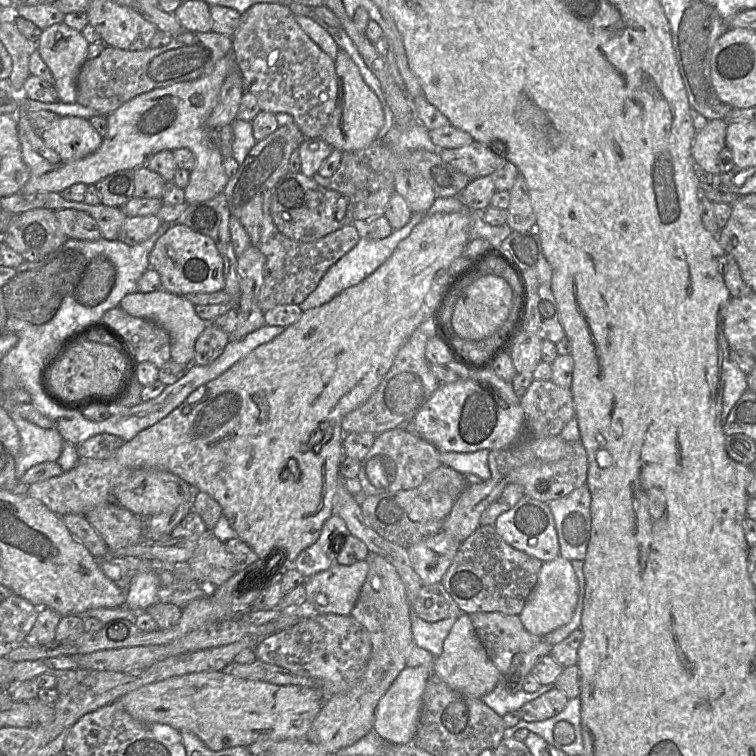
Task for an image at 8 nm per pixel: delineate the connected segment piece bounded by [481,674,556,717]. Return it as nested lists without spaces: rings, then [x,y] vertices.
[[[503,674],[495,688],[487,695],[481,697],[481,699],[502,717],[508,712],[519,710],[525,703],[538,698],[555,686],[556,682],[541,685],[535,692],[526,692],[521,689],[520,691],[511,694],[506,689],[505,674]]]

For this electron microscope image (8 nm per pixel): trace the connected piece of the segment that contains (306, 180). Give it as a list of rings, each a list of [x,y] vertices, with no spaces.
[[[301,172],[287,173],[275,185],[270,201],[270,213],[278,230],[298,242],[314,242],[346,226],[352,225],[353,204],[345,195],[317,184],[313,177]]]

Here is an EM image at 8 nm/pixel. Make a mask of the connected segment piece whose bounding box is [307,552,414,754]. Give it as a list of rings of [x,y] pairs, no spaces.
[[[369,552],[365,560],[368,574],[350,616],[368,632],[372,650],[366,669],[350,688],[329,698],[312,723],[307,740],[329,754],[351,746],[373,730],[380,699],[406,667],[407,654],[414,644],[411,632],[411,607],[396,568],[383,556]]]

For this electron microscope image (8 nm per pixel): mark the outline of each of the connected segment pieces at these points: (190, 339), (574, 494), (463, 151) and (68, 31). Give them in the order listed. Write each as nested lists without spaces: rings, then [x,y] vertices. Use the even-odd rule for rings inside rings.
[[[164,289],[148,293],[134,292],[126,295],[119,307],[128,314],[152,321],[167,331],[170,337],[171,360],[186,365],[193,363],[196,340],[204,331],[207,322],[196,314],[195,306],[184,296]]]
[[[587,484],[548,502],[558,536],[560,556],[584,560],[591,533],[591,493]]]
[[[473,141],[459,148],[442,148],[441,159],[467,175],[470,179],[489,176],[506,164],[506,158],[497,155],[488,146]]]
[[[63,22],[42,31],[37,50],[53,75],[60,102],[76,102],[77,77],[87,60],[88,46],[80,31]]]

